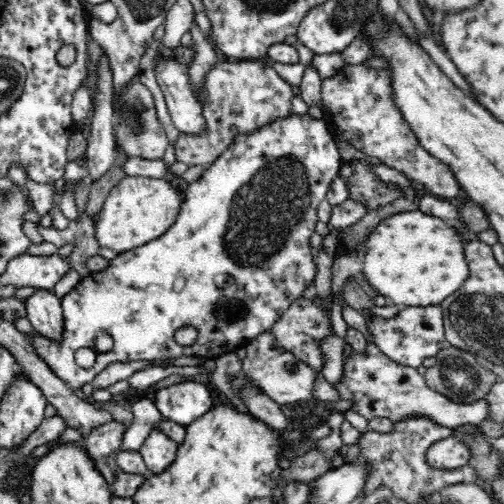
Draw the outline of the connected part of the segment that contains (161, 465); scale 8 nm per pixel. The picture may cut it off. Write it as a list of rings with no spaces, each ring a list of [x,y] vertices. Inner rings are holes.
[[[153,430],[141,446],[140,453],[150,472],[157,475],[174,462],[179,446],[168,435]]]

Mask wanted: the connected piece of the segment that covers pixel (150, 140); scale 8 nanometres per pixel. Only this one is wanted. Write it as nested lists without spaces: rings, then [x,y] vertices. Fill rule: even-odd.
[[[134,76],[118,94],[120,108],[115,110],[113,117],[115,147],[122,149],[127,157],[140,157],[148,160],[162,159],[169,146],[168,136],[156,115],[154,97],[150,90]]]

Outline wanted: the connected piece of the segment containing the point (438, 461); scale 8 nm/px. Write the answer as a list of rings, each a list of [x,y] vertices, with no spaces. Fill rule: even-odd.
[[[456,437],[444,438],[432,443],[426,450],[424,457],[430,467],[440,470],[459,469],[468,462],[468,447]]]

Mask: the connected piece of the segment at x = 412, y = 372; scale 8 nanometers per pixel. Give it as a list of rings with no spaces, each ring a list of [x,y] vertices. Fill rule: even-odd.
[[[367,342],[365,354],[353,350],[353,354],[342,356],[343,373],[335,383],[338,400],[350,400],[348,410],[363,416],[367,421],[373,418],[389,418],[392,422],[403,421],[404,418],[426,417],[434,423],[456,429],[465,424],[478,425],[488,416],[486,399],[465,405],[446,398],[443,394],[432,390],[425,381],[425,375],[411,366],[400,365],[384,355],[373,343]]]

